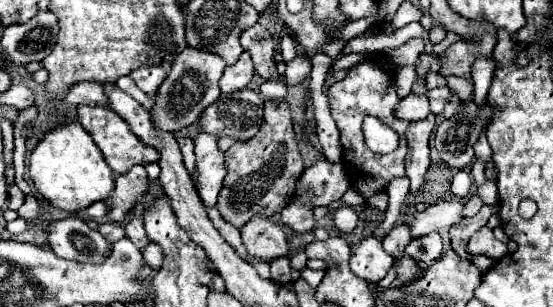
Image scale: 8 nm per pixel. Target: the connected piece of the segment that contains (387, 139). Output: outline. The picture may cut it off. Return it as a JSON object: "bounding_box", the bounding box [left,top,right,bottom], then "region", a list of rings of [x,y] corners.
{"bounding_box":[362,119,398,153],"region":[[[364,119],[362,131],[366,145],[376,153],[390,153],[398,147],[398,135],[377,119]]]}

